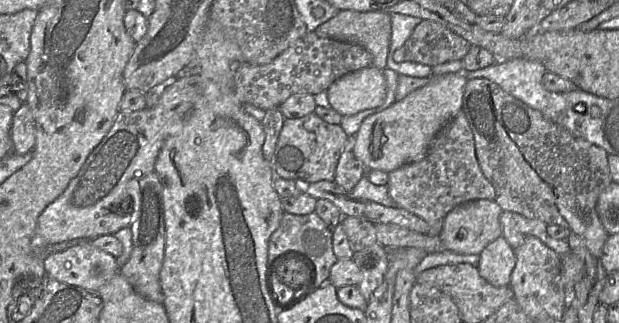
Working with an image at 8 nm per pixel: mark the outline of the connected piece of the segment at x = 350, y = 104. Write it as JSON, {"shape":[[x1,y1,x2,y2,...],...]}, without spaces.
{"shape":[[370,66,340,77,326,91,331,108,350,116,380,106,386,97,386,80,382,70]]}

